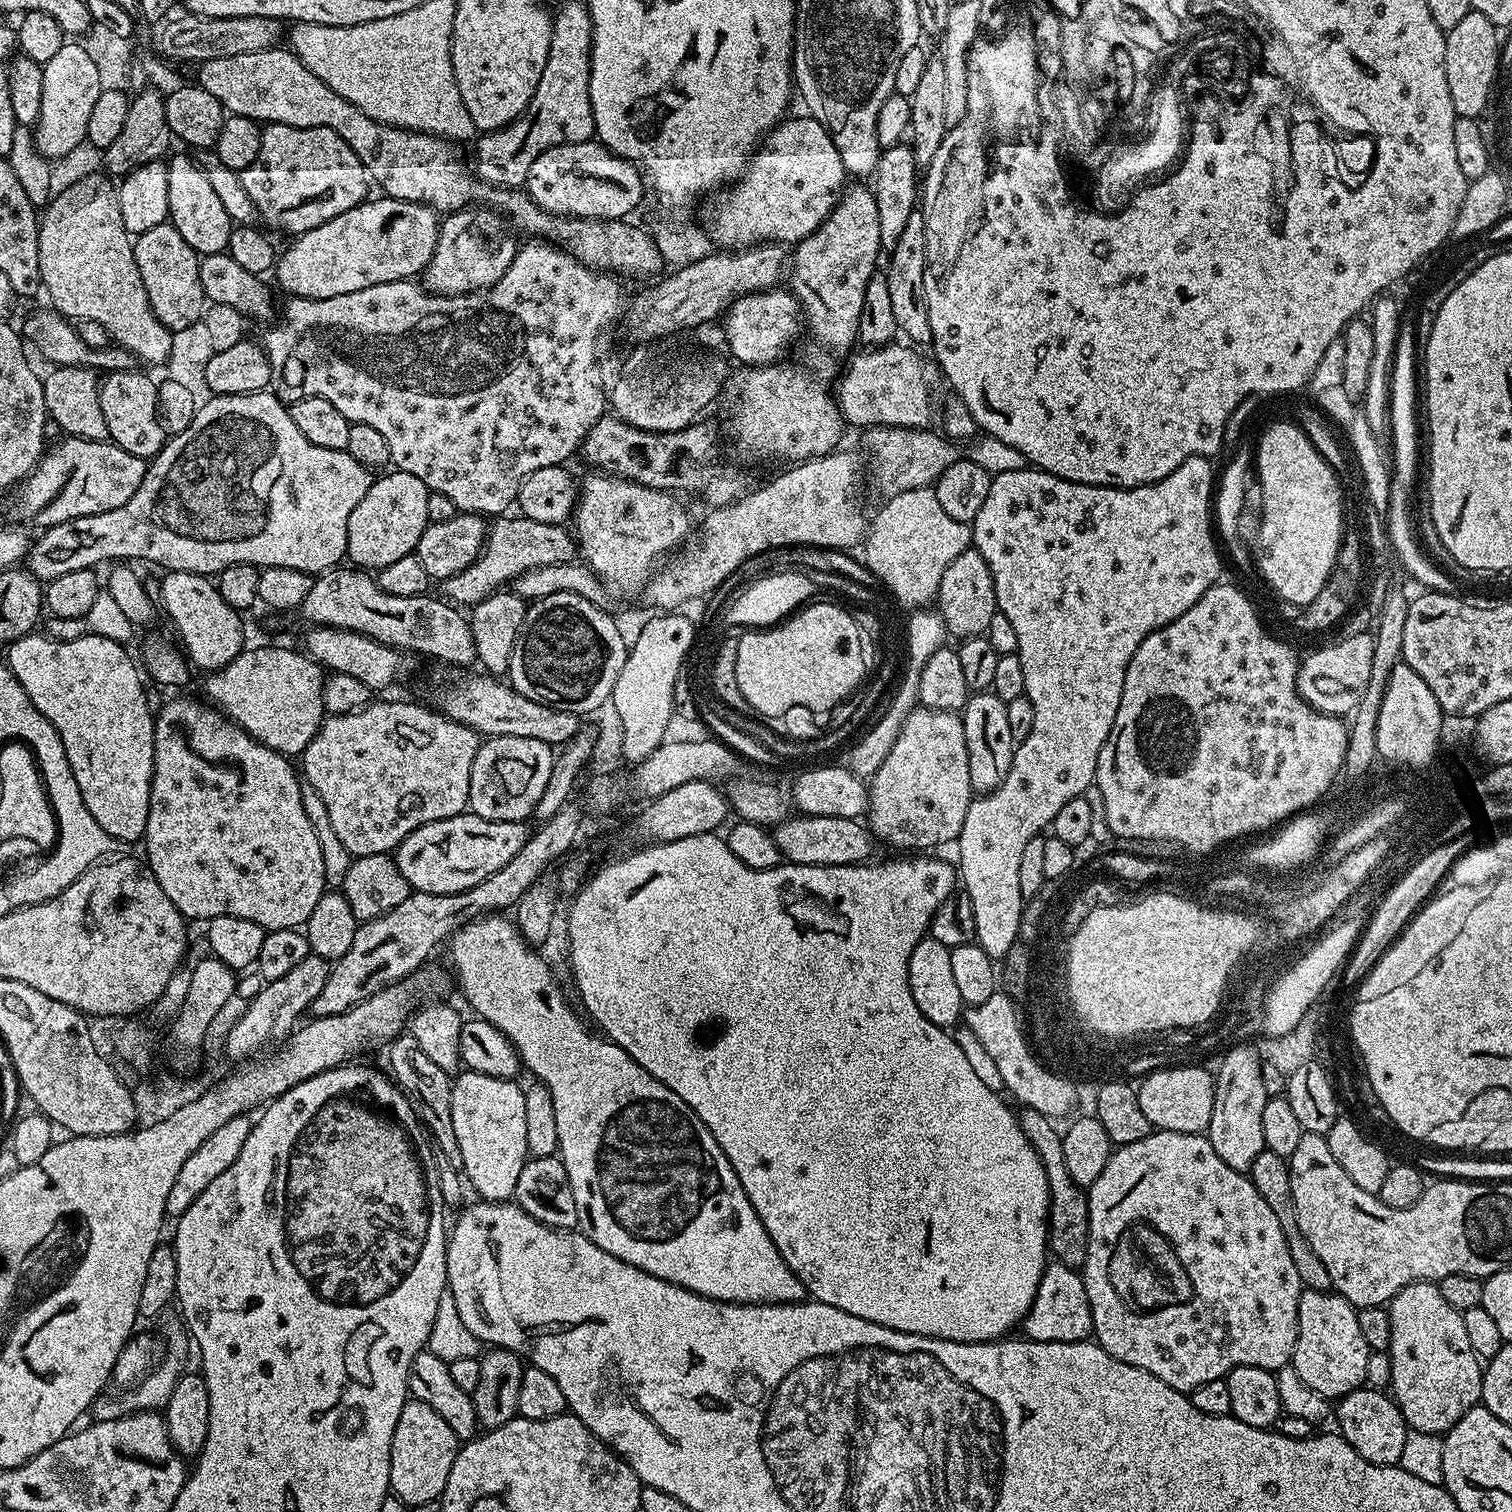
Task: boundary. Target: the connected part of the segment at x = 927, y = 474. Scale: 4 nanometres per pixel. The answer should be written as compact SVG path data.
M882 426L881 428L870 428L863 433L864 444L868 447L868 456L866 452L866 480L872 483L874 491L880 495L880 498L896 496L906 490L918 490L935 485L936 480L955 460L961 459L962 452L948 436L939 431L932 432L928 428L892 428L891 426Z

